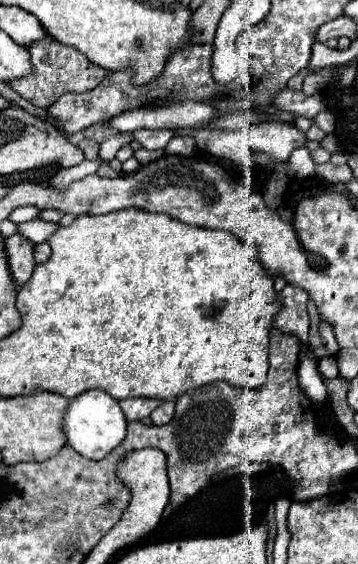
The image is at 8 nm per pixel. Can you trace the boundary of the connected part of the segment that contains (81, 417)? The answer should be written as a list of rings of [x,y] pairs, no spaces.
[[[85,391],[79,397],[69,399],[61,423],[61,431],[65,435],[67,445],[87,459],[101,459],[103,455],[107,455],[123,441],[125,429],[127,421],[123,419],[123,411],[119,411],[119,403],[105,391]]]

